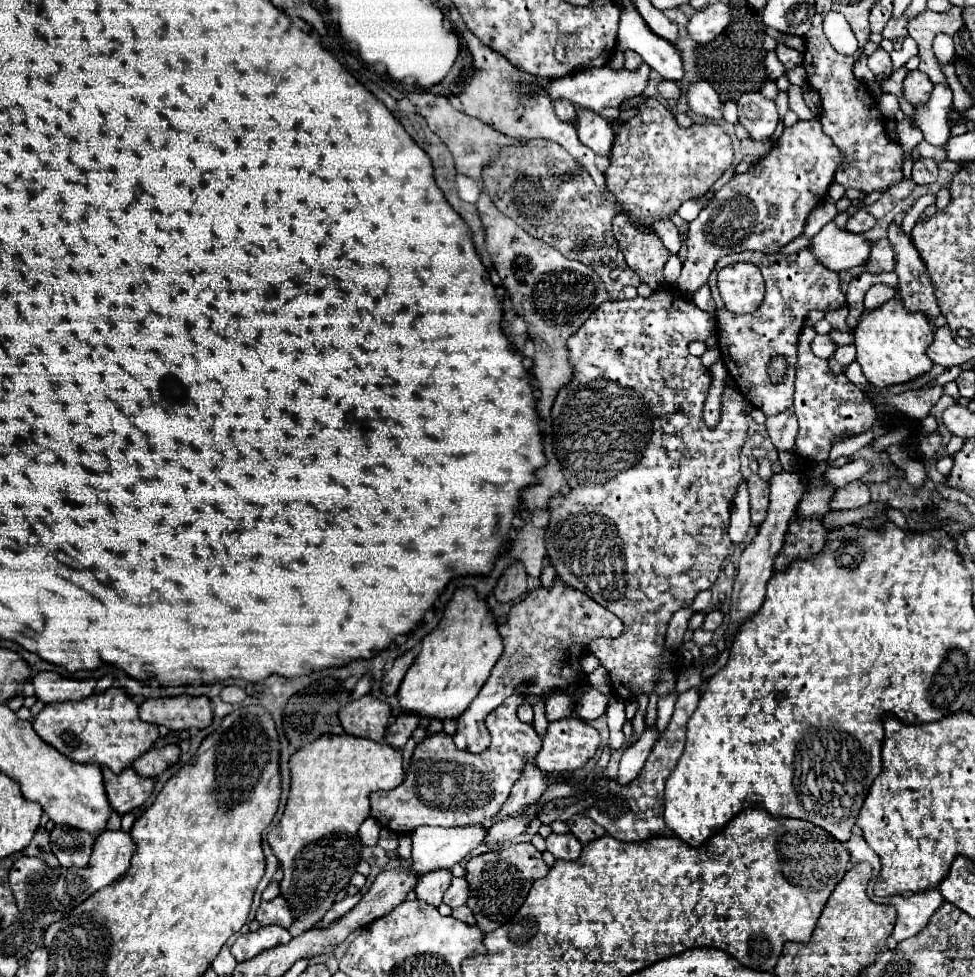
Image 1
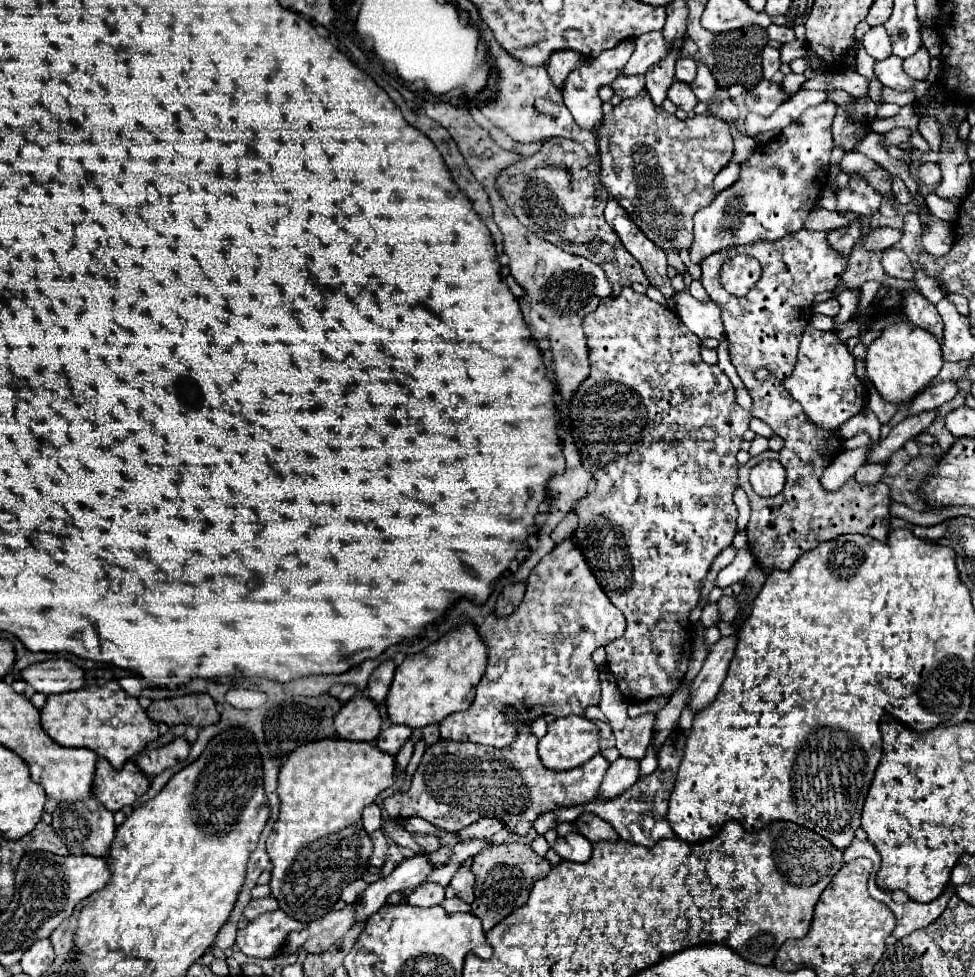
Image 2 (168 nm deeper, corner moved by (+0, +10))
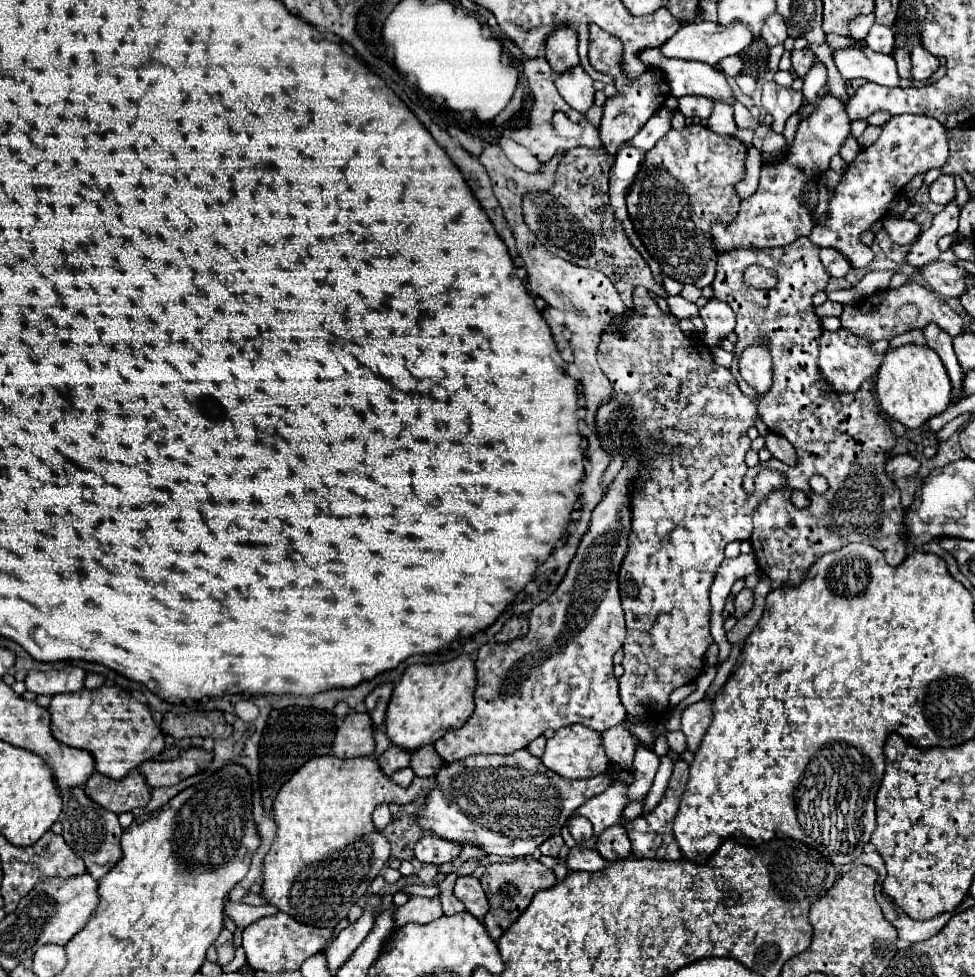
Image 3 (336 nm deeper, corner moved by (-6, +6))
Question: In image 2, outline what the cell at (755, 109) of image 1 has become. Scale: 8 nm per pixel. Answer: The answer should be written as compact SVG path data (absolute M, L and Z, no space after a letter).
M760 80L746 96L746 108L750 112L756 112L760 116L772 116L772 112L790 98L782 90L780 84L774 84L770 80Z

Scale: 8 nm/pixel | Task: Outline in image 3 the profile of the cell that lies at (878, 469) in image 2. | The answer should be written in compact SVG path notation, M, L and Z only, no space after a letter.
M902 454L902 456L892 456L888 462L886 462L886 474L890 480L898 480L898 478L906 478L906 476L912 476L916 474L916 470L920 468L920 462L914 460L912 456L908 454Z

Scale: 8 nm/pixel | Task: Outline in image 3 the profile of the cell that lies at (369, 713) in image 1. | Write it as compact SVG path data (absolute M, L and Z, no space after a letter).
M350 712L336 732L332 754L338 758L372 756L376 748L374 726L366 712Z

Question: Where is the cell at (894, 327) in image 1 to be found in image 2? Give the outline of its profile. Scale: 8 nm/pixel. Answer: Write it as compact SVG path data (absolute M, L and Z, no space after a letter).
M892 324L886 326L880 338L876 338L868 346L866 356L866 372L878 394L896 406L910 402L924 386L928 386L940 372L944 364L940 342L930 336L930 332L922 328L914 328L912 324Z

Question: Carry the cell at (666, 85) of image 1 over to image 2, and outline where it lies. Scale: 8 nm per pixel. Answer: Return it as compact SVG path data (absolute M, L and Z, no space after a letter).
M678 80L670 86L670 90L668 90L668 100L672 100L672 102L674 102L678 108L682 108L684 112L690 112L690 110L698 104L692 88L690 88L688 84L678 82Z

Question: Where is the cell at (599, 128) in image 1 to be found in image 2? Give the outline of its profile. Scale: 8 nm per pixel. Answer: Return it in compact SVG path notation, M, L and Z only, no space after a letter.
M624 40L622 44L618 44L618 48L602 52L602 56L598 56L598 60L590 60L582 68L576 68L574 72L568 74L568 78L562 86L562 96L564 96L566 108L572 112L574 120L580 128L590 128L590 130L598 128L598 124L602 122L602 100L598 96L598 88L602 84L610 84L614 78L618 78L618 74L624 70L626 62L630 60L632 52L634 52L634 40Z

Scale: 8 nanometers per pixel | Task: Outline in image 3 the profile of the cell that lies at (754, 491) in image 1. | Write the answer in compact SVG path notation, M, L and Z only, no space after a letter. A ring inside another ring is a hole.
M800 238L800 240L796 240L796 242L792 242L784 248L762 248L762 250L738 248L738 250L732 250L732 252L718 254L716 278L712 282L714 298L730 304L730 308L736 314L734 332L738 336L738 342L734 346L734 362L730 366L730 372L738 380L740 390L746 396L750 396L758 402L758 418L768 426L770 432L784 436L794 446L796 456L798 456L798 462L794 466L786 466L773 457L767 462L749 467L744 476L744 490L748 494L752 492L754 476L762 468L770 467L782 470L788 476L788 488L770 494L764 500L766 504L760 504L756 508L754 530L752 530L752 538L750 538L750 544L754 548L754 556L756 556L756 562L760 566L760 572L768 574L768 578L772 580L772 588L780 588L782 582L786 582L790 586L800 584L800 580L804 578L804 572L808 570L810 564L814 564L826 552L834 552L834 550L838 550L846 544L852 544L852 542L862 542L862 544L870 544L870 546L878 548L880 552L884 552L886 562L890 566L898 566L906 558L906 552L908 552L904 508L900 506L900 490L896 488L896 484L884 472L884 464L890 458L890 450L894 446L896 436L892 434L890 426L886 424L882 412L876 408L876 402L870 394L872 380L868 380L860 388L860 392L844 394L844 396L836 396L836 392L832 392L828 388L828 384L824 384L824 380L820 380L816 356L818 356L818 342L820 342L820 336L822 336L822 326L820 326L820 318L814 312L812 296L820 290L826 290L826 284L832 276L828 276L828 272L824 272L824 266L820 264L820 258L818 258L818 252L820 252L820 248L816 244L812 244L810 238ZM750 264L760 264L764 268L774 270L776 276L778 276L778 284L772 290L748 288L742 282L740 276L742 276L744 268L750 266ZM754 344L766 346L770 356L772 356L774 382L772 382L772 388L766 394L758 394L754 388L750 388L738 372L740 354L748 346L754 346ZM814 474L826 476L826 480L830 484L826 494L814 494L810 490L808 480ZM794 490L802 490L808 496L810 506L796 508L790 500Z

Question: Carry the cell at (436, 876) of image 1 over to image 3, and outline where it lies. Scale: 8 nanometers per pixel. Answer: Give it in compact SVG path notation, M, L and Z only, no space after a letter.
M410 896L410 900L396 910L396 926L404 926L408 922L426 924L442 916L442 902L440 898L424 898L424 896Z

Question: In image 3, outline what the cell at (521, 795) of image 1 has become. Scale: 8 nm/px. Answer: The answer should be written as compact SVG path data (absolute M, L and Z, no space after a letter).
M424 836L422 840L418 840L414 854L420 862L432 862L440 866L444 862L456 860L462 848L464 844L452 844L452 840L444 840L438 836Z

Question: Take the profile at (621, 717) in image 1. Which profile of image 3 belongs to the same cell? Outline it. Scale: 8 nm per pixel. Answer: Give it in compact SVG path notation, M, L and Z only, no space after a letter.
M526 748L508 756L466 756L438 770L436 786L418 808L416 822L442 838L478 844L486 854L522 858L534 854L546 838L558 834L574 810L592 796L602 794L610 782L608 772L582 780L556 776Z

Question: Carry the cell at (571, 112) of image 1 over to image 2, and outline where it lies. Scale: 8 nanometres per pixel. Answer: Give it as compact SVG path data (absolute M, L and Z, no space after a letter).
M558 50L548 58L546 70L548 70L554 86L562 88L568 72L572 72L574 68L578 68L582 64L584 64L584 58L578 56L578 52L574 52L574 50Z

